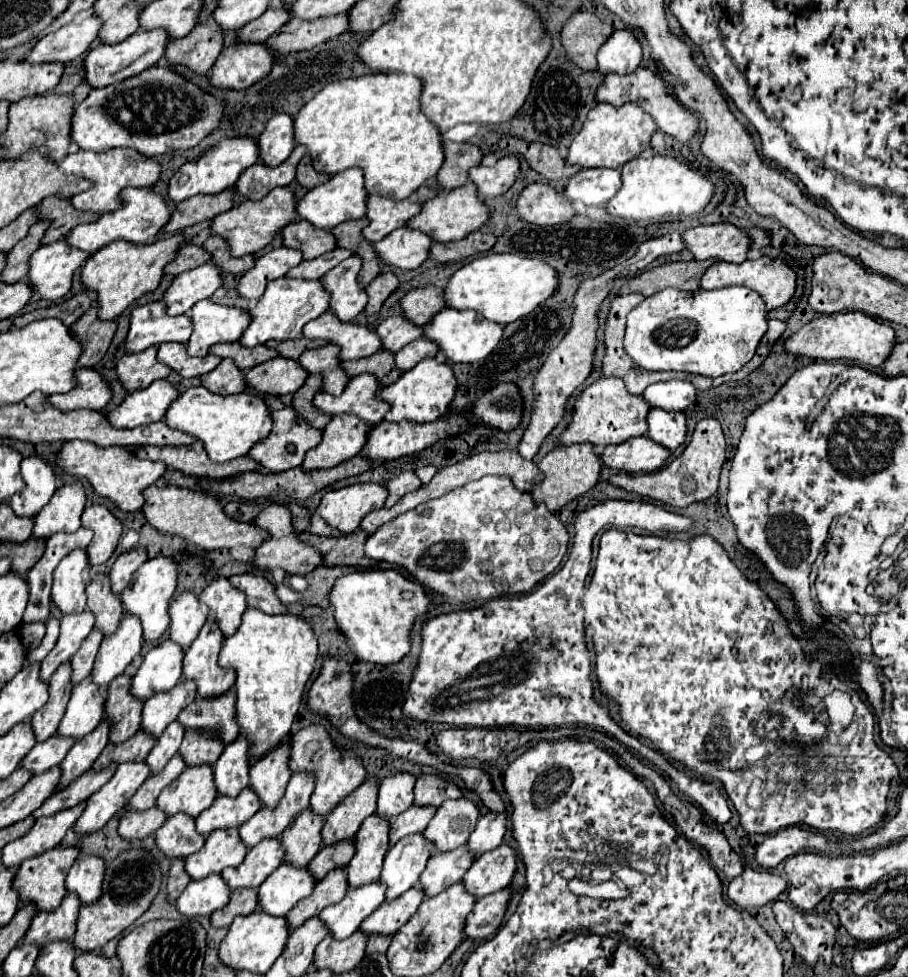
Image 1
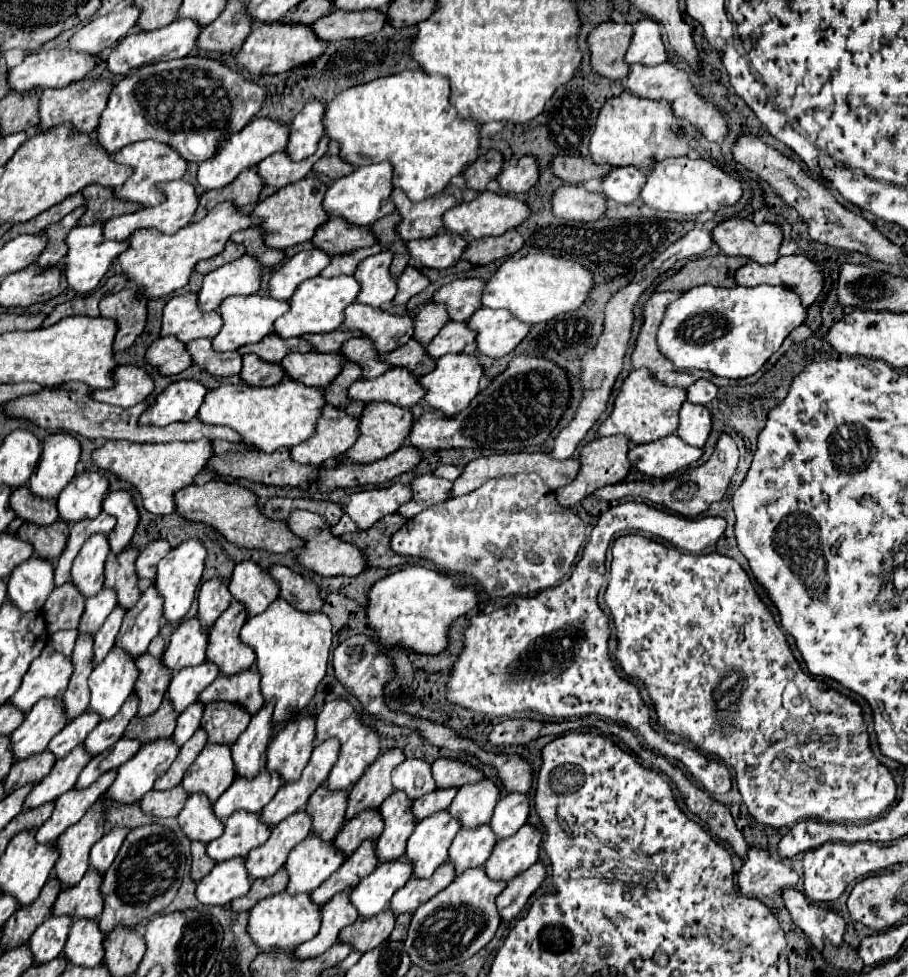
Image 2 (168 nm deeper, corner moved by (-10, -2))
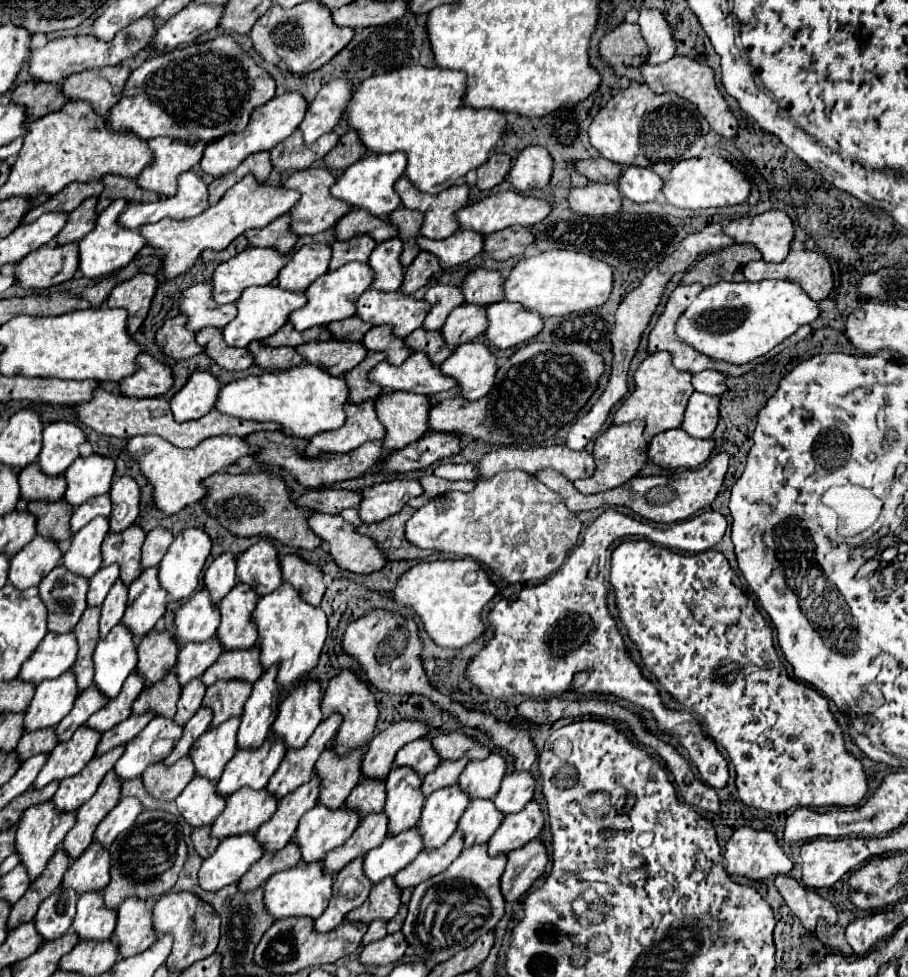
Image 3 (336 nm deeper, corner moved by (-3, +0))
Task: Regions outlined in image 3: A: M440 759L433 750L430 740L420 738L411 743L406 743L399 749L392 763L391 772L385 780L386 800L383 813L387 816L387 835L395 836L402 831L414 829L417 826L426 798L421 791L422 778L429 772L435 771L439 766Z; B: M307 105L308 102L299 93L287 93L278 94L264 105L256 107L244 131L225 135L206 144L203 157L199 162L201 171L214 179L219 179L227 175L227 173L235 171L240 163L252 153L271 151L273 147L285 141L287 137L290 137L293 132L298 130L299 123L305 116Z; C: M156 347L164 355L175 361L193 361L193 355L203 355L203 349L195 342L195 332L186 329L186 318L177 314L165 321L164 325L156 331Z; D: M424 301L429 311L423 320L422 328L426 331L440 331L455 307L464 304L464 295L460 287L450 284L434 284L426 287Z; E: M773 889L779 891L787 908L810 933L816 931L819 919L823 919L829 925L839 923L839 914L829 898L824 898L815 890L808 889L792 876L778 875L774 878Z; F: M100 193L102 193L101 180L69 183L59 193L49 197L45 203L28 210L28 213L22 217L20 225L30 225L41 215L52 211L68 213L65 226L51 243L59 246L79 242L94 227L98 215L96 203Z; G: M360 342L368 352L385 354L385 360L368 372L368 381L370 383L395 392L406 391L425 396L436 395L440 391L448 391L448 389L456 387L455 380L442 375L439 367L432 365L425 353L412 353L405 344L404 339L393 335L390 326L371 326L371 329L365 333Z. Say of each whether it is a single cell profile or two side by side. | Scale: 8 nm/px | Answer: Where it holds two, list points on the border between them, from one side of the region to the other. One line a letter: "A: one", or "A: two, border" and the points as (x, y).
A: two, border (392, 768), (408, 766), (422, 777)
B: one
C: one
D: one
E: one
F: two, border (97, 197), (88, 196), (68, 213)
G: two, border (412, 353), (398, 365), (384, 361)

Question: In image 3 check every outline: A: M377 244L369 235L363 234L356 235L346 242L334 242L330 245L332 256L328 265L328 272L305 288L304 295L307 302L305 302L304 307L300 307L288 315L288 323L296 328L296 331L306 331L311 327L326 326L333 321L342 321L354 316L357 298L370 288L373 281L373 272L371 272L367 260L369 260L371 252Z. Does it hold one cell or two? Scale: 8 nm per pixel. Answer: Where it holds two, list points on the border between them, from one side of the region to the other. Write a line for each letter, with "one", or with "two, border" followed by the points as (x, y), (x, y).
A: two, border (366, 263), (349, 261), (328, 272)

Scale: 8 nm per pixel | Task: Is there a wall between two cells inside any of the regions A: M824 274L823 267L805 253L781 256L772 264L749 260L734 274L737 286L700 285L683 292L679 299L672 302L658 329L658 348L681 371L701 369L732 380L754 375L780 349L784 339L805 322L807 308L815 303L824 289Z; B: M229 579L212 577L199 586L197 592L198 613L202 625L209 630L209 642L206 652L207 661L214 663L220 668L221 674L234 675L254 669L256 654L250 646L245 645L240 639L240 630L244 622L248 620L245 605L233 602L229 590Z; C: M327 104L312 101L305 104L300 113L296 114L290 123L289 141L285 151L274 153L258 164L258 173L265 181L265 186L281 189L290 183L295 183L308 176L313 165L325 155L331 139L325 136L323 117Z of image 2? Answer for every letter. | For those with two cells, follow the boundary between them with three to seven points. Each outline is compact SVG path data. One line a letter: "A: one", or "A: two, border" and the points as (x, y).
A: two, border (737, 286), (754, 286), (763, 283), (787, 286), (799, 295), (801, 302), (807, 307)
B: two, border (233, 603), (214, 621), (210, 630)
C: two, border (324, 135), (318, 141), (315, 151), (305, 158), (294, 160), (287, 154), (286, 150)

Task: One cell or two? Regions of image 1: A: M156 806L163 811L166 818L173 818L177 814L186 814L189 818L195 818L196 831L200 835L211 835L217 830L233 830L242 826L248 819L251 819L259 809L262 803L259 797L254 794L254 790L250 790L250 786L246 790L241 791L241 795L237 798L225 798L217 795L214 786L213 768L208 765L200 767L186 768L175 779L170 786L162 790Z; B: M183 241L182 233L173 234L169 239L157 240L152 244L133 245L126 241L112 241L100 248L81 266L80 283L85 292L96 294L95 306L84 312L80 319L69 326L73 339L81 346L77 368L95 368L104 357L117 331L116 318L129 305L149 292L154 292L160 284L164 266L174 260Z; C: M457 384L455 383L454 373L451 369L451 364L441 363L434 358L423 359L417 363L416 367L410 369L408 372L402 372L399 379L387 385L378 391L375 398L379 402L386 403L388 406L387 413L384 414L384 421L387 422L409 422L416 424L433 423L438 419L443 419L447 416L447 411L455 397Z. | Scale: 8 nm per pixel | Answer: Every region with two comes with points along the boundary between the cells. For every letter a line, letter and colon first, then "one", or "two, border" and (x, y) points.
A: two, border (217, 795), (212, 804), (195, 818)
B: two, border (95, 306), (97, 316), (101, 320), (114, 320)
C: one

